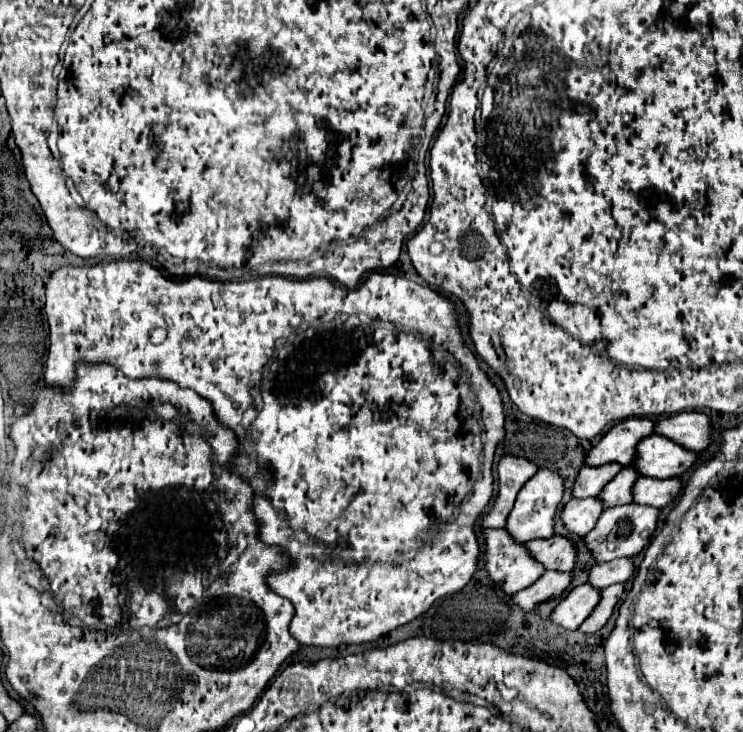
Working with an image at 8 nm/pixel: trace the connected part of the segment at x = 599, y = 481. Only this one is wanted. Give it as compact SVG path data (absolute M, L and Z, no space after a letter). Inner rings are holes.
M608 463L602 467L582 467L574 479L572 497L574 499L596 497L618 471L620 471L618 463Z

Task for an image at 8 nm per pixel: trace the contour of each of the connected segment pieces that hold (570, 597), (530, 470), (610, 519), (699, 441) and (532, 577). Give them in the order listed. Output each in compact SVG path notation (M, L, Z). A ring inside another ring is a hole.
M590 585L574 587L552 611L550 621L562 625L566 631L574 631L582 625L582 621L592 613L592 609L600 601L600 591L592 589Z
M504 455L498 463L498 497L492 509L488 511L488 515L484 515L484 519L480 521L480 525L482 527L504 527L506 517L514 507L514 499L518 491L536 471L538 467L530 463L528 459Z
M636 503L604 509L596 527L584 537L584 543L586 543L588 551L592 553L594 561L612 561L618 557L634 557L636 553L640 553L650 543L652 533L656 531L658 513L660 513L660 509L656 509L656 507L646 507L646 505L640 507ZM608 543L616 543L616 549L610 551Z
M690 411L672 417L660 417L656 421L656 435L672 439L688 451L702 451L710 443L710 419L704 413Z
M482 529L482 535L486 539L486 571L506 595L526 589L544 573L544 567L530 557L526 547L514 543L504 529Z

